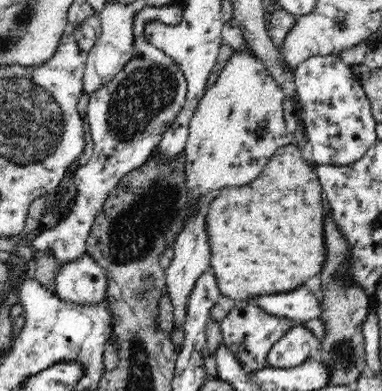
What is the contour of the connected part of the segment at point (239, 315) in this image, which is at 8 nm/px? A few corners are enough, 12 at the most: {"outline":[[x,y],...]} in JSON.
{"outline":[[251,301],[222,321],[222,345],[250,371],[295,325]]}

